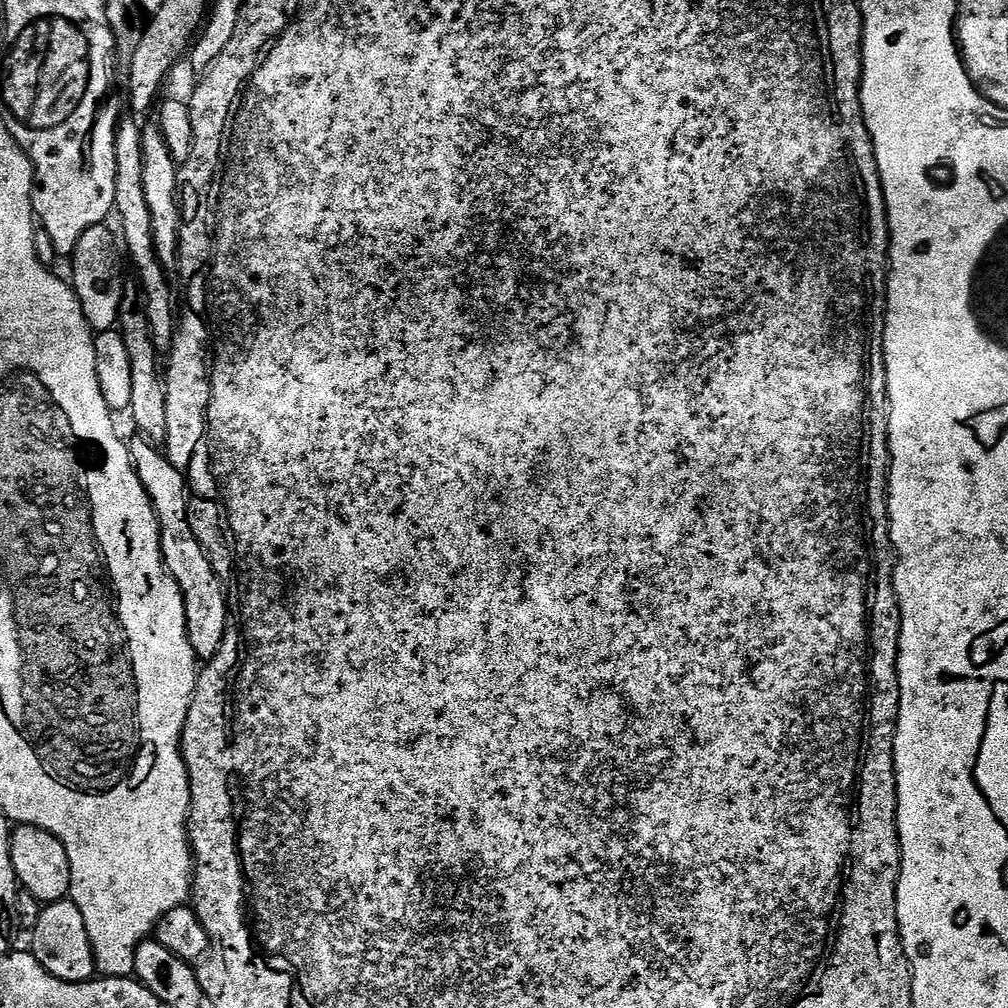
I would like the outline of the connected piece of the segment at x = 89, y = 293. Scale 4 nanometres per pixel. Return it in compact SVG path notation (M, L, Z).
M107 223L90 226L90 230L86 230L82 238L78 238L78 246L70 257L70 283L76 289L76 297L82 302L82 314L86 314L86 322L96 334L111 332L117 327L124 293L125 277L120 276L120 264L116 261L118 236L108 227Z

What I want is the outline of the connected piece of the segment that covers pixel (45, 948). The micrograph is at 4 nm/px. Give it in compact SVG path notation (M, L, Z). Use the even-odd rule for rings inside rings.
M71 898L55 900L39 909L40 917L32 928L32 945L30 951L38 963L54 978L62 978L62 982L86 982L97 975L96 956L92 952L90 934L86 930L86 918L82 918L82 910Z

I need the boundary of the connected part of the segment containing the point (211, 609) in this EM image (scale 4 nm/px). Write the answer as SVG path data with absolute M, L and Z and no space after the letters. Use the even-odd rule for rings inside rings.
M139 434L133 437L130 440L132 464L145 492L152 499L156 520L160 523L160 552L164 556L164 564L168 573L178 582L184 596L190 646L201 661L207 662L214 654L218 654L228 629L228 597L224 583L218 578L200 537L192 529L188 512L190 489L183 471L179 467L175 468L172 465L175 463L157 445Z

